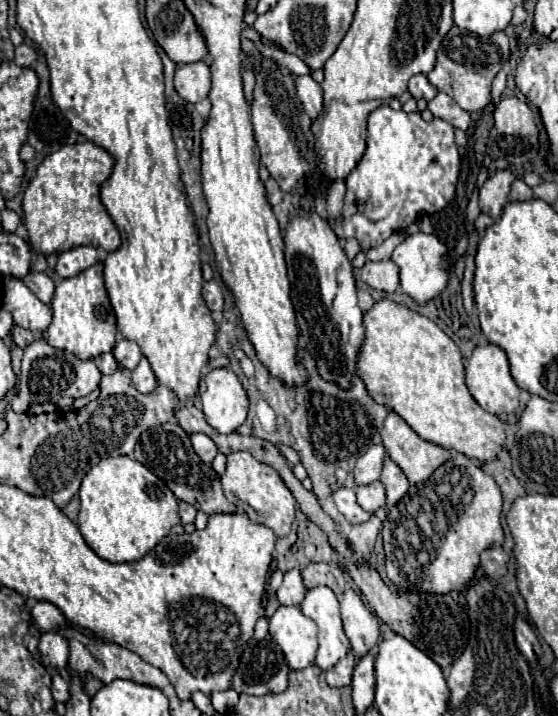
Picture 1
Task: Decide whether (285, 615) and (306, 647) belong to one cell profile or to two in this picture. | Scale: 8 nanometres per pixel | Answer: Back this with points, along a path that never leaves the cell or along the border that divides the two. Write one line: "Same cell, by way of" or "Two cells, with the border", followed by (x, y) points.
Same cell, by way of (296, 631)

